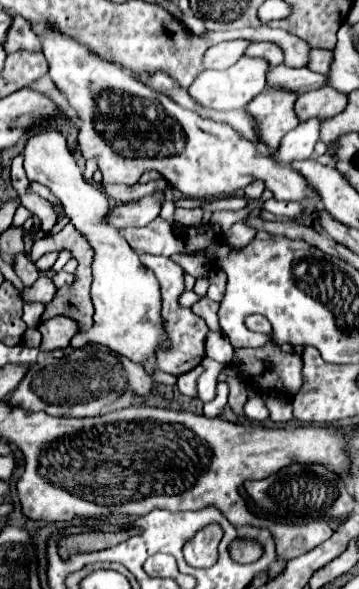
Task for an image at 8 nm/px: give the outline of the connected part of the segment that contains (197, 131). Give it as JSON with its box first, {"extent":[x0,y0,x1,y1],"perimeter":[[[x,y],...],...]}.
{"extent":[40,29,318,201],"perimeter":[[[44,29],[40,37],[50,67],[48,75],[82,119],[78,147],[84,159],[96,159],[104,175],[102,183],[134,185],[144,171],[156,169],[174,189],[182,187],[182,193],[194,199],[230,195],[256,179],[262,179],[278,201],[304,201],[306,195],[318,197],[300,173],[260,155],[256,145],[228,123],[212,121],[180,107],[164,93],[144,85],[122,67],[96,57],[56,29]]]}

